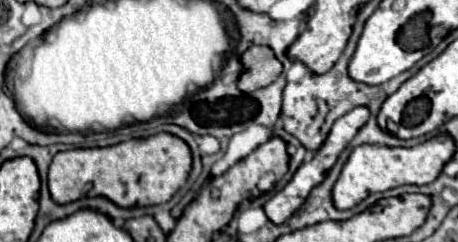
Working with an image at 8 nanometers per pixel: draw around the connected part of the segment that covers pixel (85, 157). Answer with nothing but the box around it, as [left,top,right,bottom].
[47,133,191,209]

